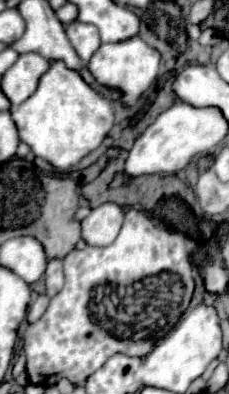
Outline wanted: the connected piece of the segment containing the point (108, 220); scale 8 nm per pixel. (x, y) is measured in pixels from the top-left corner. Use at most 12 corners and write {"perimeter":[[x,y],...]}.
{"perimeter":[[104,203],[82,221],[82,239],[110,245],[124,211]]}

